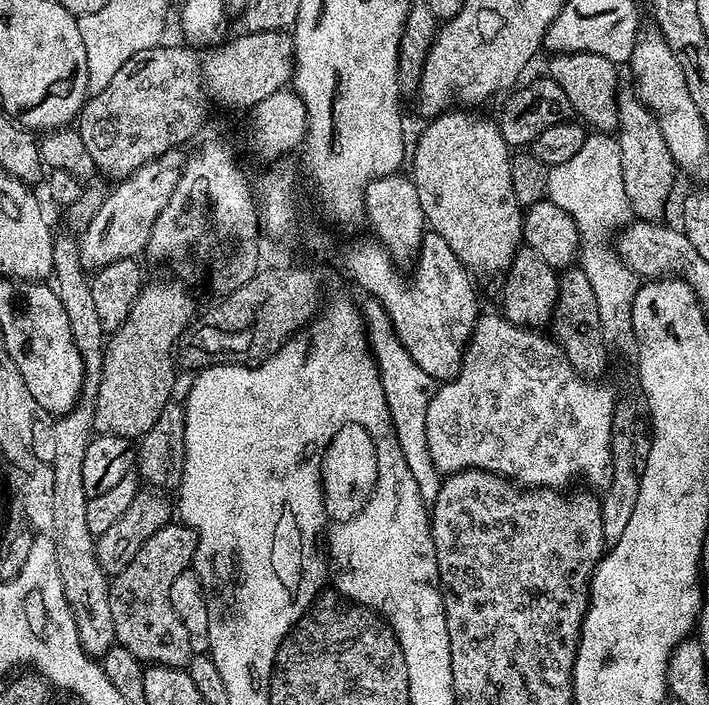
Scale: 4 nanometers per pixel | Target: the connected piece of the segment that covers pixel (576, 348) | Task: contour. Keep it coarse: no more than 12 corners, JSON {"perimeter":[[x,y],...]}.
{"perimeter":[[584,269],[559,273],[551,339],[579,376],[600,378],[608,348]]}

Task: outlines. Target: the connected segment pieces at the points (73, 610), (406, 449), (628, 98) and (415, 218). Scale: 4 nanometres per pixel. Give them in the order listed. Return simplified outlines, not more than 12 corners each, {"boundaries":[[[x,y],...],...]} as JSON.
{"boundaries":[[[72,234],[52,276],[84,363],[79,404],[52,426],[62,590],[87,656],[116,643],[110,577],[86,522],[106,333]],[[380,301],[362,304],[398,446],[425,505],[438,498],[426,442],[430,378]],[[621,91],[622,182],[637,220],[659,221],[676,163],[658,120]],[[380,176],[364,191],[375,239],[397,265],[426,231],[411,178]]]}

